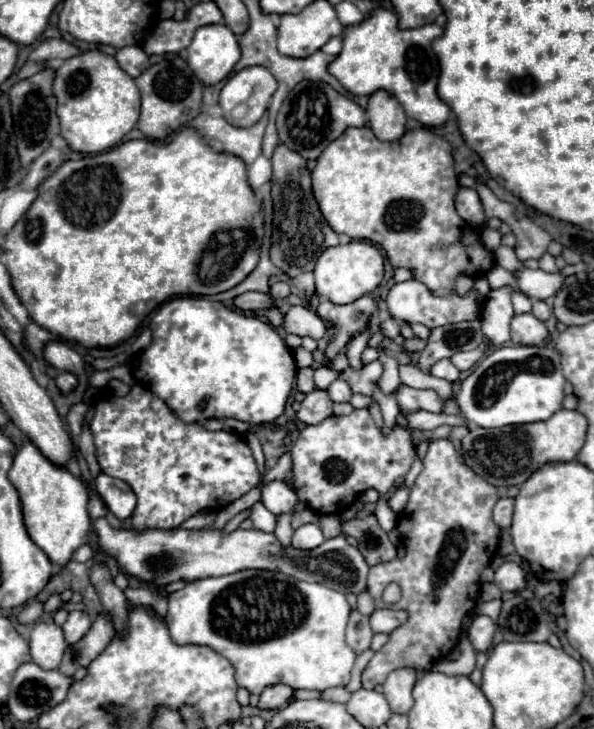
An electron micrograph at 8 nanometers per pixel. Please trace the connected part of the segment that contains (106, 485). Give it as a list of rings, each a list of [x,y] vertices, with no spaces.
[[[100,474],[96,478],[96,490],[104,500],[106,508],[120,520],[126,520],[136,508],[136,494],[124,480]]]

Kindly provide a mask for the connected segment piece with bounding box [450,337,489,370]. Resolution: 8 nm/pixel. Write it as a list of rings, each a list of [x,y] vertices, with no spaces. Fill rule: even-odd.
[[[484,337],[482,346],[476,348],[476,352],[458,352],[458,354],[454,354],[450,360],[452,360],[452,364],[454,364],[458,370],[468,370],[468,368],[472,368],[472,366],[484,356],[484,353],[488,348],[488,339]]]

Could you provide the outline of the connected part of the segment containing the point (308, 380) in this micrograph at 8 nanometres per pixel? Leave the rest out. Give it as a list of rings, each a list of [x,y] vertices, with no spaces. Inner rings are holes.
[[[310,366],[308,368],[300,368],[296,384],[298,384],[300,392],[304,392],[304,394],[312,392],[316,388],[316,384],[314,383],[314,368],[310,368]]]

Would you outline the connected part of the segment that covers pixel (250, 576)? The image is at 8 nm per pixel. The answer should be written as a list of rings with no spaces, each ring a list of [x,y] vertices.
[[[234,572],[228,576],[194,580],[182,590],[168,596],[166,624],[176,644],[202,644],[210,646],[236,668],[238,686],[260,694],[266,686],[288,684],[292,688],[326,690],[334,686],[346,686],[356,654],[344,642],[344,632],[350,616],[346,596],[326,588],[322,584],[300,582],[280,572]]]

